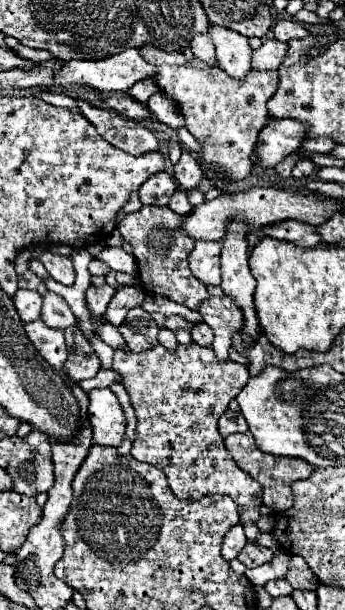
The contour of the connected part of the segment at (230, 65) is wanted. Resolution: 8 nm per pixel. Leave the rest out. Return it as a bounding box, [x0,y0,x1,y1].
[208,22,250,78]

